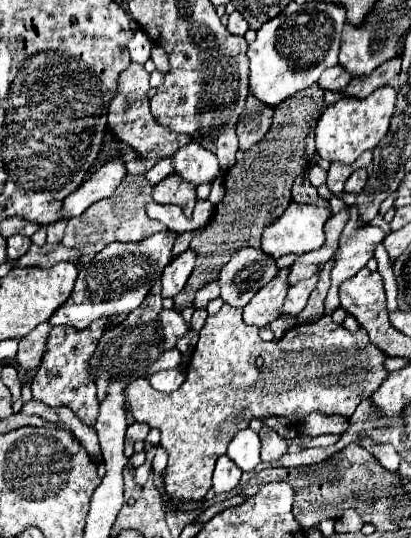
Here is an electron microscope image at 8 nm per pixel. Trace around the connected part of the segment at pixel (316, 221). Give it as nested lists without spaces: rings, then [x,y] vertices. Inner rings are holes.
[[[291,203],[287,207],[287,211],[283,213],[283,217],[279,217],[271,227],[267,227],[263,231],[261,237],[261,249],[271,255],[273,259],[279,259],[283,255],[295,253],[295,255],[303,255],[307,251],[319,249],[325,243],[325,233],[323,233],[323,225],[331,215],[331,207],[327,203],[323,205],[301,205],[301,203]]]

